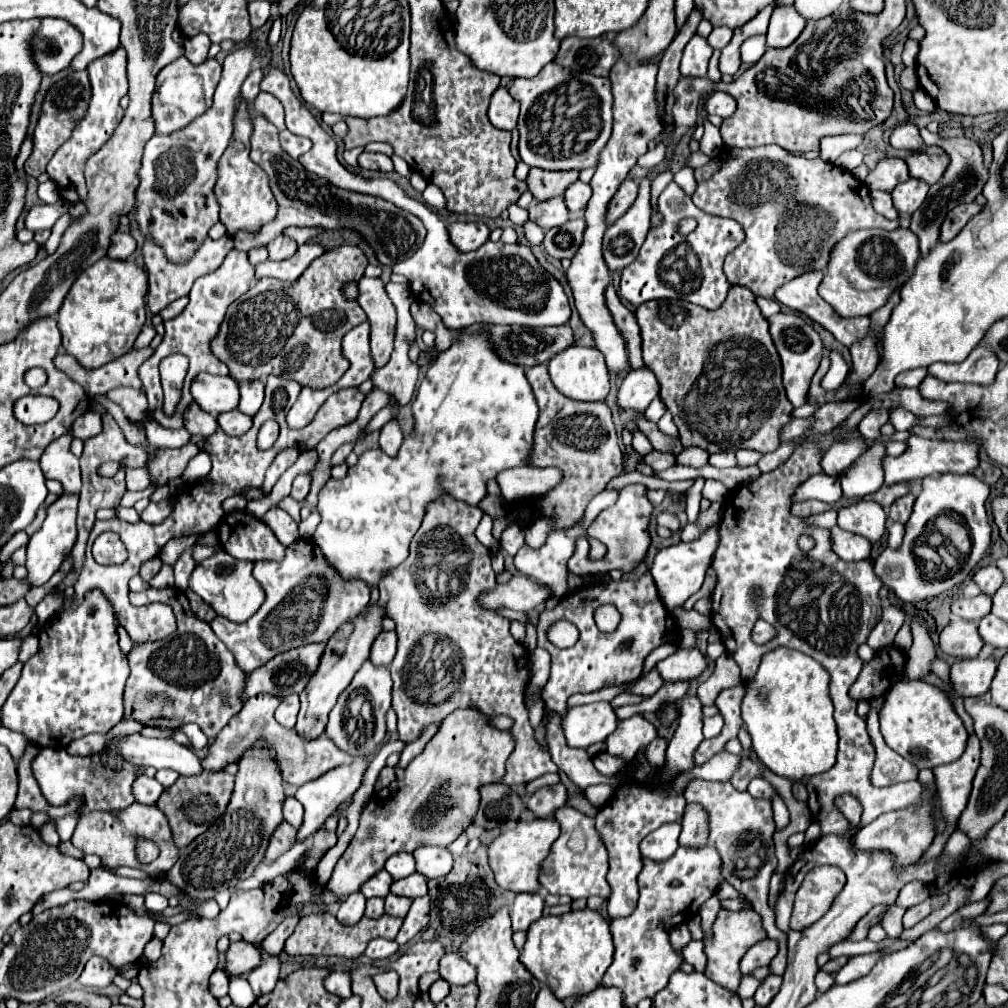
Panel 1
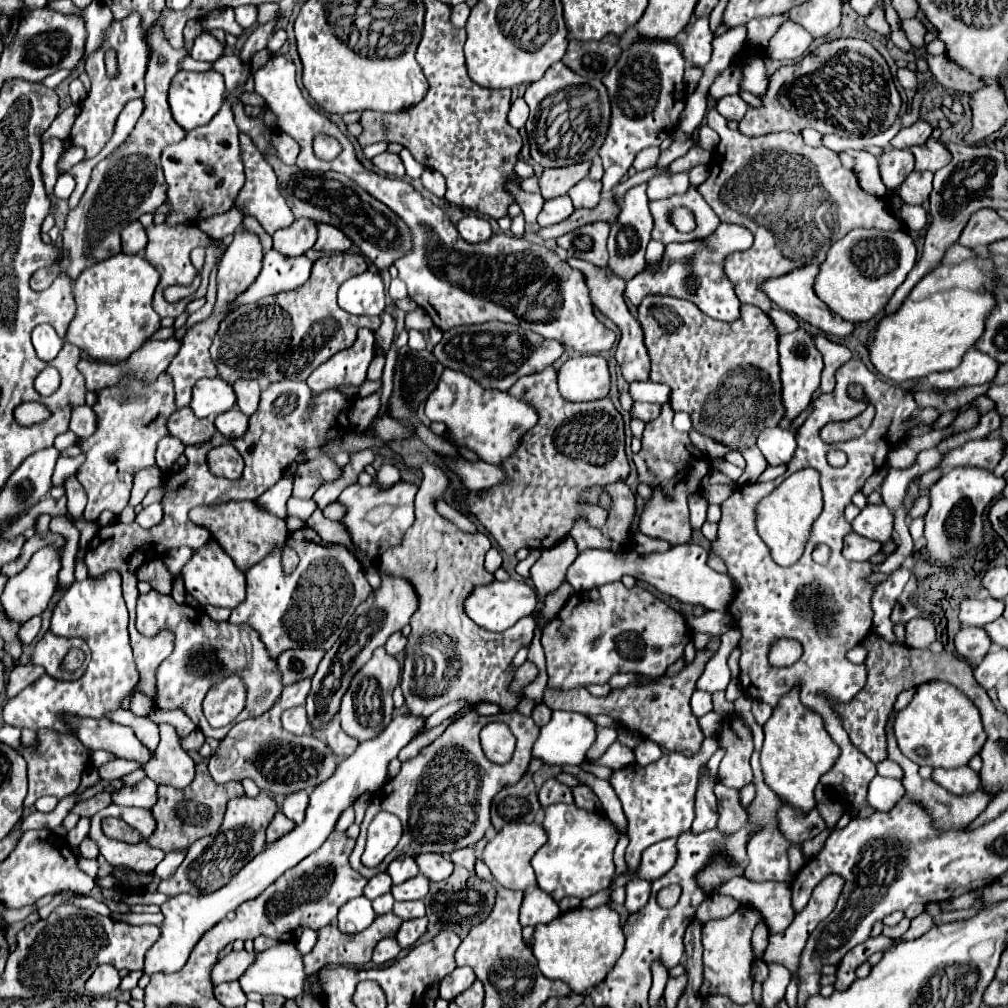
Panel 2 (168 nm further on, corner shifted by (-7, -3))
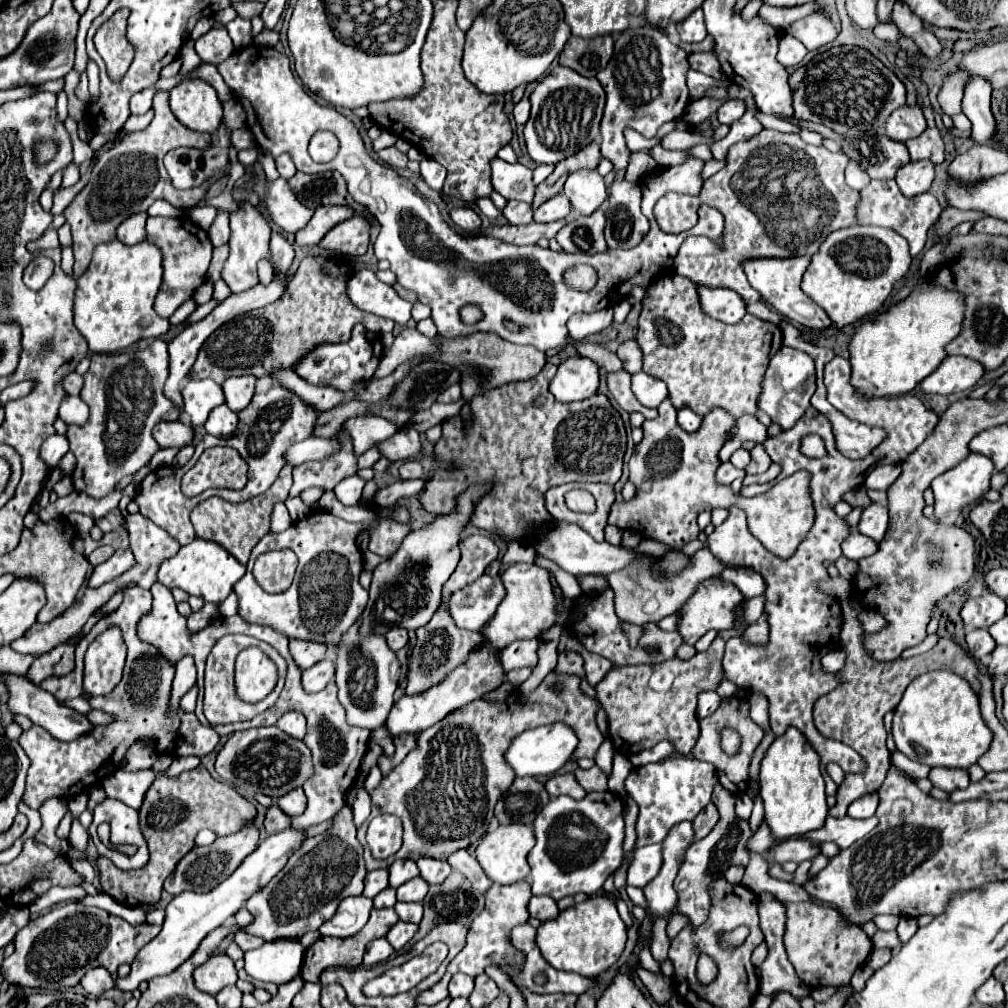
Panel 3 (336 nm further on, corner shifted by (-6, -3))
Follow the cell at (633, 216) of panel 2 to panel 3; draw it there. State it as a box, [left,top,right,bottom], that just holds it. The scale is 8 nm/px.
[605,181,649,249]

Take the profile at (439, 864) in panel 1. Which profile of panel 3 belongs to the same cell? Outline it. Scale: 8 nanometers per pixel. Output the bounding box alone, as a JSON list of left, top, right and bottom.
[417,857,451,885]

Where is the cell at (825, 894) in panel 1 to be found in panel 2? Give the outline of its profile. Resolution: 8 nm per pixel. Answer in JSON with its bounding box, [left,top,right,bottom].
[762,873,844,973]

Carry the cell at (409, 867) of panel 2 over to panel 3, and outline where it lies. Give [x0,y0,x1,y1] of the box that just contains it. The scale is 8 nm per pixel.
[389,859,419,887]

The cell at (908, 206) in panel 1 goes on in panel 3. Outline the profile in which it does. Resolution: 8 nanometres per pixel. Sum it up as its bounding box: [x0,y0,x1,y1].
[895,159,933,197]

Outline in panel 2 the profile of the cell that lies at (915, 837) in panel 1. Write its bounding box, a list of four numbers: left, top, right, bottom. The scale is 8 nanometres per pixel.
[886,713,990,831]

